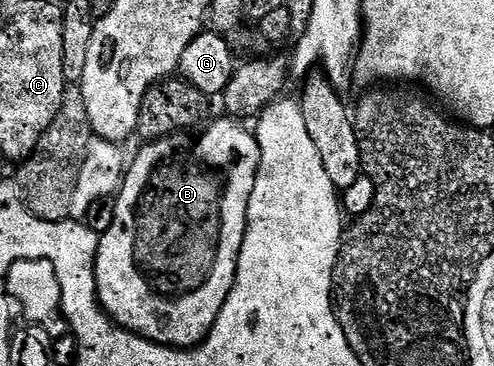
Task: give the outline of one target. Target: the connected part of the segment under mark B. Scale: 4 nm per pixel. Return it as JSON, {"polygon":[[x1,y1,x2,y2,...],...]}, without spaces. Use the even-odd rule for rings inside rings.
{"polygon":[[221,118,217,123,209,122,199,132,201,135,196,140,192,140,191,134,188,133,173,133,162,139,145,142,144,148,133,159,131,156,120,190,115,196,114,225,110,225,110,229,106,229,106,233,100,236,100,244,96,250,96,297,100,300,100,306,104,308,104,312,122,329,155,343,161,343,165,348,187,349,202,343,210,333,214,321,218,321,218,313,222,313,222,305,226,305,226,297,230,297,230,289,236,280,240,250,248,224,250,193,254,193,254,181,260,164,260,146,255,134,249,128,247,131,244,128,246,126,233,118]]}

